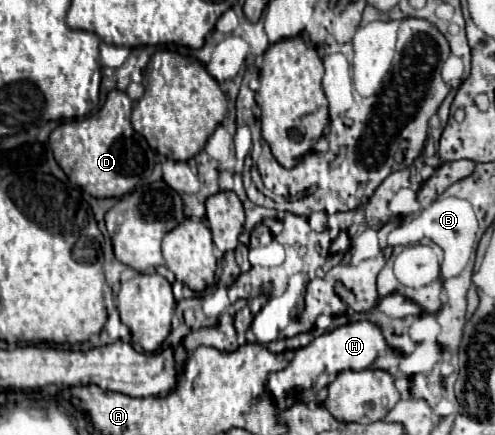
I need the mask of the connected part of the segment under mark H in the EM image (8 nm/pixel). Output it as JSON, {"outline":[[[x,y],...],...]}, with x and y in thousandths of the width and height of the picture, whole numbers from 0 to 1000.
{"outline":[[[745,738],[701,743],[665,766],[653,766],[636,775],[632,784],[624,784],[624,793],[600,802],[588,834],[576,848],[547,857],[547,867],[539,867],[539,899],[552,908],[547,922],[556,922],[556,936],[564,945],[588,940],[596,922],[620,922],[620,926],[640,922],[640,903],[653,890],[661,890],[681,867],[681,857],[701,853],[701,848],[733,853],[778,802],[782,802],[782,789],[766,752]]]}

